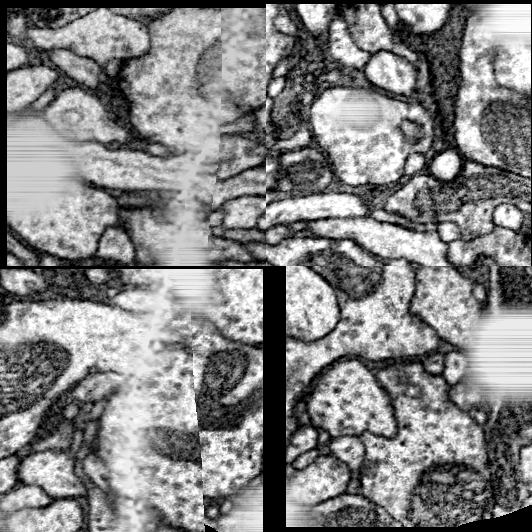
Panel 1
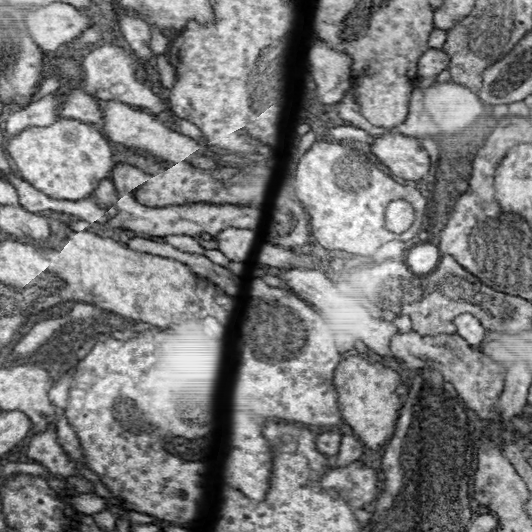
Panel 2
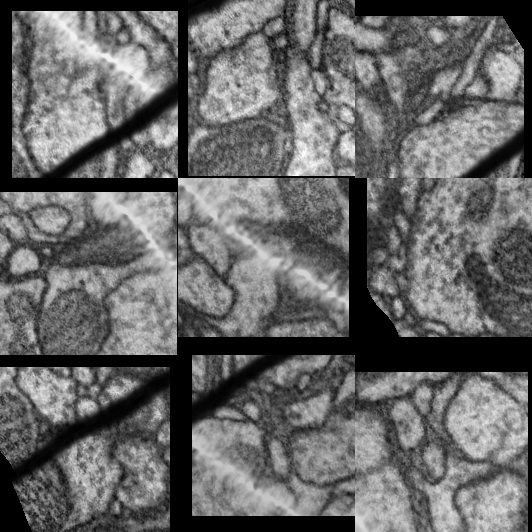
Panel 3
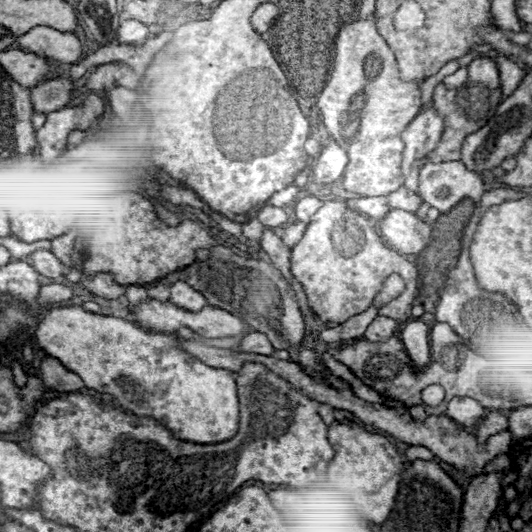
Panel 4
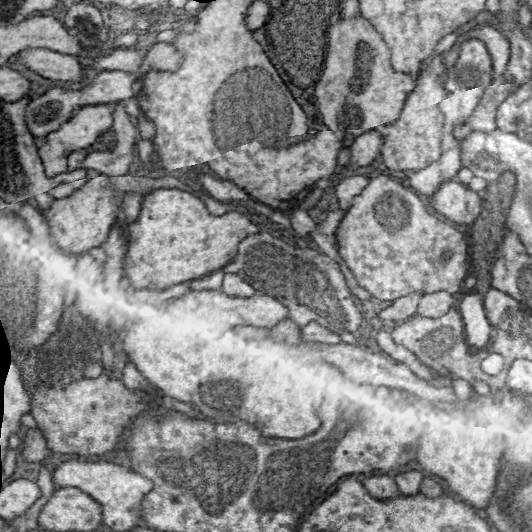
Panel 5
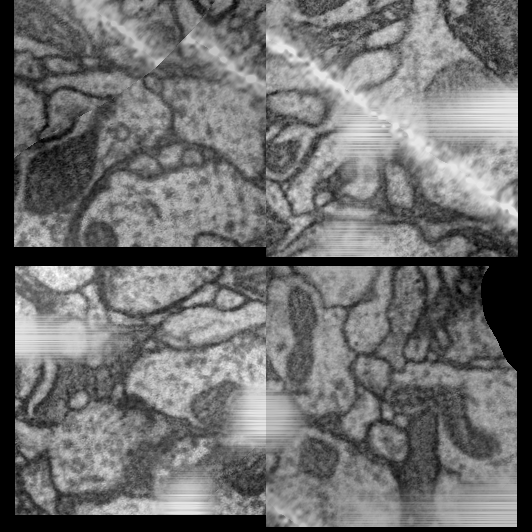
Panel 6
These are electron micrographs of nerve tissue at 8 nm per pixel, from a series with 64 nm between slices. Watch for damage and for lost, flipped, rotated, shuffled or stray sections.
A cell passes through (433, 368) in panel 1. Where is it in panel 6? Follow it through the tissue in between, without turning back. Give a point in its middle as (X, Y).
(170, 156)

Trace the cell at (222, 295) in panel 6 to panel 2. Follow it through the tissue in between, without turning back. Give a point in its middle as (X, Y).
(239, 244)

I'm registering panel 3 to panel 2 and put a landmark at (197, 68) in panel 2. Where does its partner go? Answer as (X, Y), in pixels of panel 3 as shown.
(452, 131)

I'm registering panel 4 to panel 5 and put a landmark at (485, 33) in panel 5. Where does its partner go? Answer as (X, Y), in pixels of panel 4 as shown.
(494, 58)

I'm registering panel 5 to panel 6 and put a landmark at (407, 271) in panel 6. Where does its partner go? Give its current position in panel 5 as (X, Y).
(475, 51)

